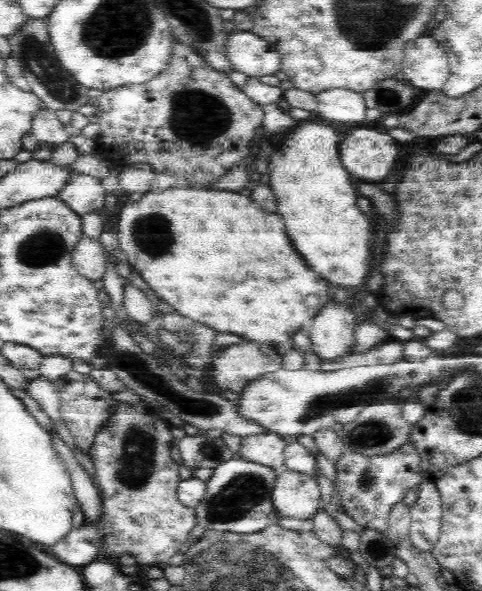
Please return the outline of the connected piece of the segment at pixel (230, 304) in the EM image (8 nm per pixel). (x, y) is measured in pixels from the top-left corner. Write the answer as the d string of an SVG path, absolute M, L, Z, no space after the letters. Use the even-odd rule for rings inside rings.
M171 187L158 191L157 193L146 192L142 194L142 198L138 202L128 201L120 214L117 225L117 235L119 240L119 249L122 254L122 260L130 264L132 270L137 272L164 303L167 302L174 308L177 314L186 316L191 321L201 322L202 324L213 327L218 332L231 332L244 336L248 341L259 343L278 344L284 342L288 338L293 338L294 334L302 330L302 328L309 327L312 321L320 310L326 306L329 300L329 286L326 284L320 274L316 274L314 270L310 270L306 266L306 262L298 256L298 252L292 248L286 232L284 232L284 220L280 214L272 214L262 210L256 202L252 202L248 196L242 196L238 192L228 192L228 190L206 190L204 187L187 187L177 188ZM228 276L236 276L236 280L244 280L244 282L232 282Z

